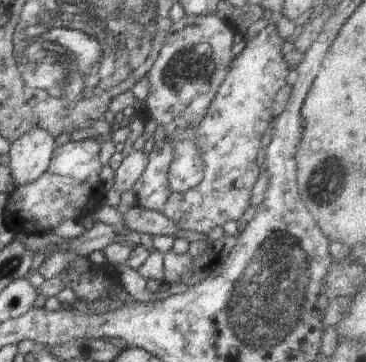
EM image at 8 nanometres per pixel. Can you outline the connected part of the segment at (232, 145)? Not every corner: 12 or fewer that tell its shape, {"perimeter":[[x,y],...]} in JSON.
{"perimeter":[[268,24],[233,60],[193,131],[204,178],[168,184],[167,139],[133,186],[138,206],[207,235],[240,221],[286,86]]}

